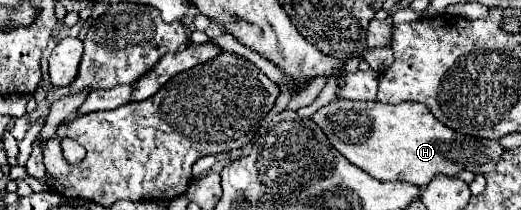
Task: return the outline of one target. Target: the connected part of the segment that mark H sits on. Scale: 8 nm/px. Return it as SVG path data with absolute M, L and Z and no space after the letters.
M334 100L328 106L320 108L312 120L324 130L338 152L342 152L354 166L362 168L382 182L402 180L424 188L438 174L450 178L460 170L488 174L494 170L502 156L502 146L498 140L458 134L456 130L450 130L438 122L428 106L422 106L418 102L382 104Z

